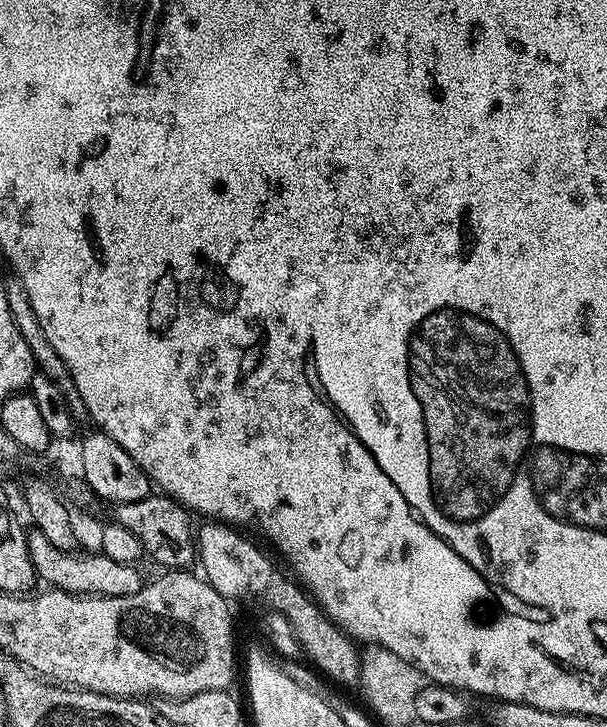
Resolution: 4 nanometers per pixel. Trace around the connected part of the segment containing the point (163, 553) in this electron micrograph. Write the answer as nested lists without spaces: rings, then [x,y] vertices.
[[[163,494],[147,496],[139,502],[120,503],[113,507],[113,521],[131,533],[134,533],[143,544],[145,555],[168,570],[182,570],[195,561],[197,550],[195,546],[194,524],[190,522],[191,515],[183,505],[172,497]]]

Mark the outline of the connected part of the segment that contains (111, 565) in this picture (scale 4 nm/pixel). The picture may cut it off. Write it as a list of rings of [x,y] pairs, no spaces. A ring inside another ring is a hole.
[[[35,530],[28,532],[28,553],[37,577],[41,581],[45,580],[48,588],[60,588],[63,592],[79,596],[125,596],[138,594],[138,590],[146,583],[145,577],[140,577],[141,569],[137,565],[114,562],[114,558],[106,558],[102,554],[71,556],[54,546],[46,534]]]

